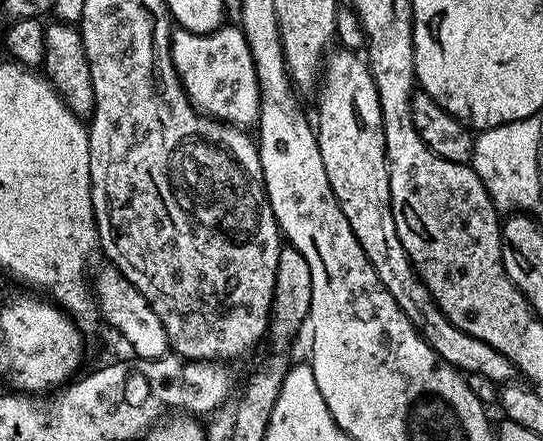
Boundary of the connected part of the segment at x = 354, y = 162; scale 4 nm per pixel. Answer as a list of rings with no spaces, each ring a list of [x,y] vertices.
[[[334,49],[326,57],[316,94],[317,143],[323,156],[323,168],[327,168],[327,180],[331,180],[331,192],[335,192],[339,208],[343,208],[343,216],[347,216],[347,224],[351,224],[351,232],[355,232],[359,248],[363,248],[367,260],[371,260],[375,276],[379,276],[383,288],[391,292],[391,300],[403,308],[403,316],[411,320],[419,336],[423,336],[423,340],[427,340],[427,344],[431,344],[447,364],[462,374],[487,376],[487,380],[498,384],[514,381],[515,367],[503,352],[491,348],[491,344],[483,344],[483,340],[455,328],[455,324],[447,320],[429,289],[418,278],[417,270],[407,256],[407,248],[403,248],[403,240],[399,240],[399,228],[395,228],[391,204],[383,112],[379,108],[379,92],[368,61],[360,53]]]

